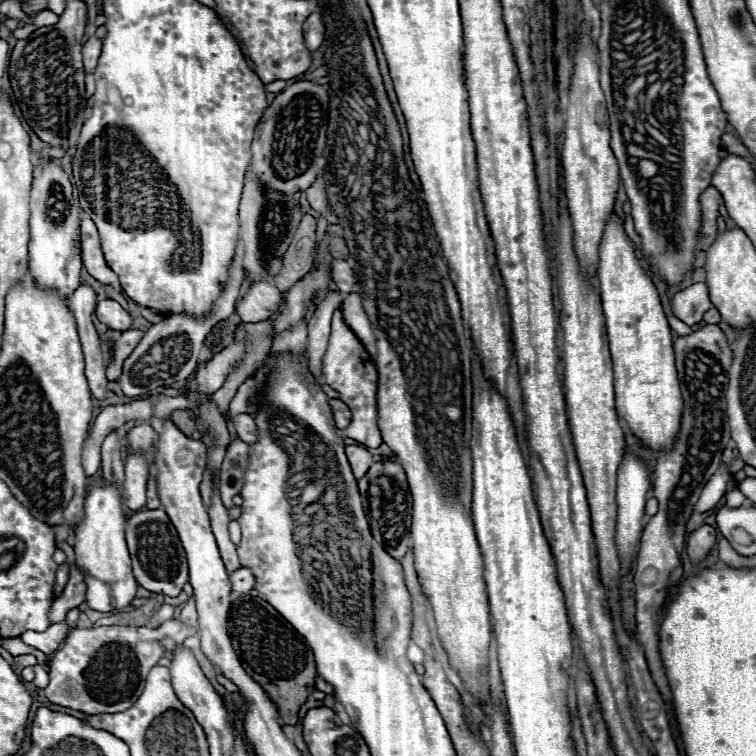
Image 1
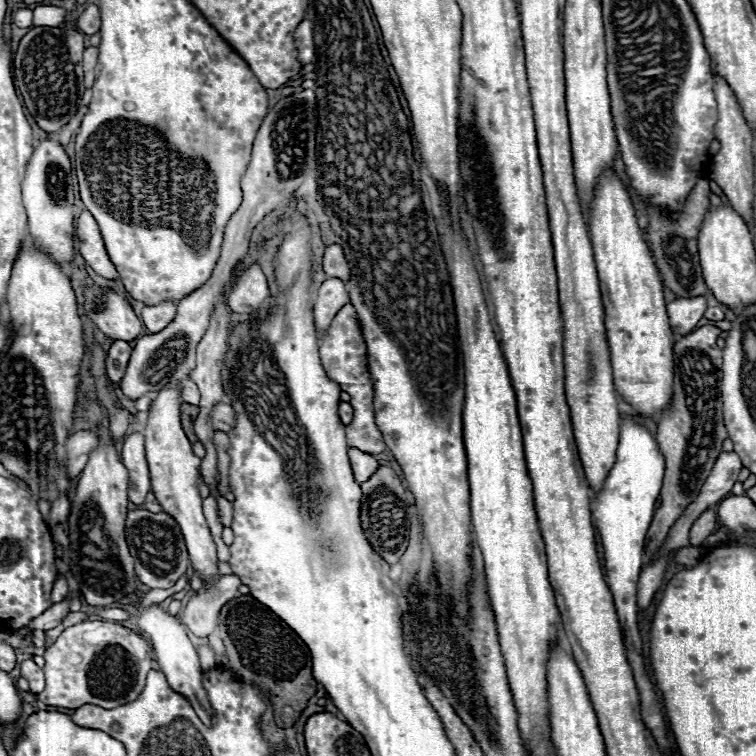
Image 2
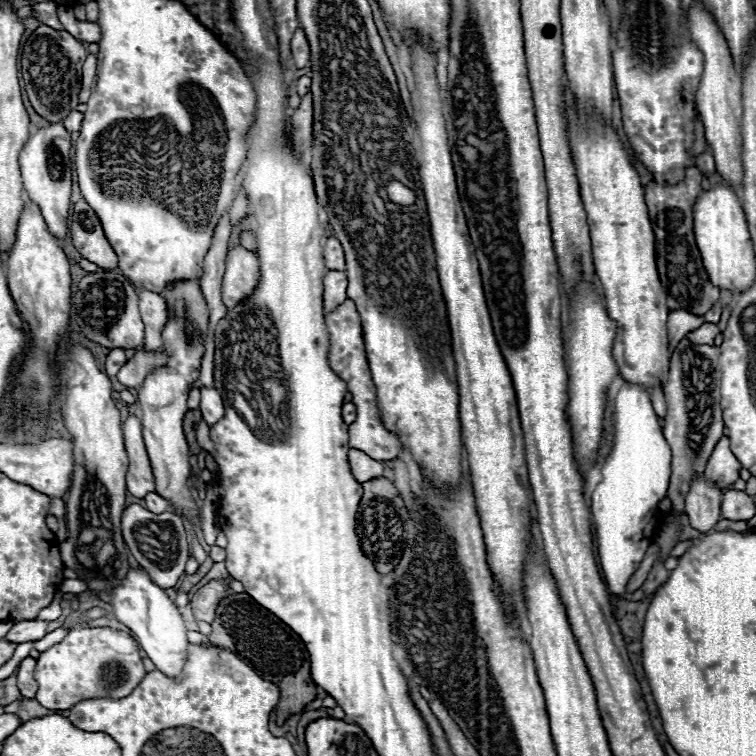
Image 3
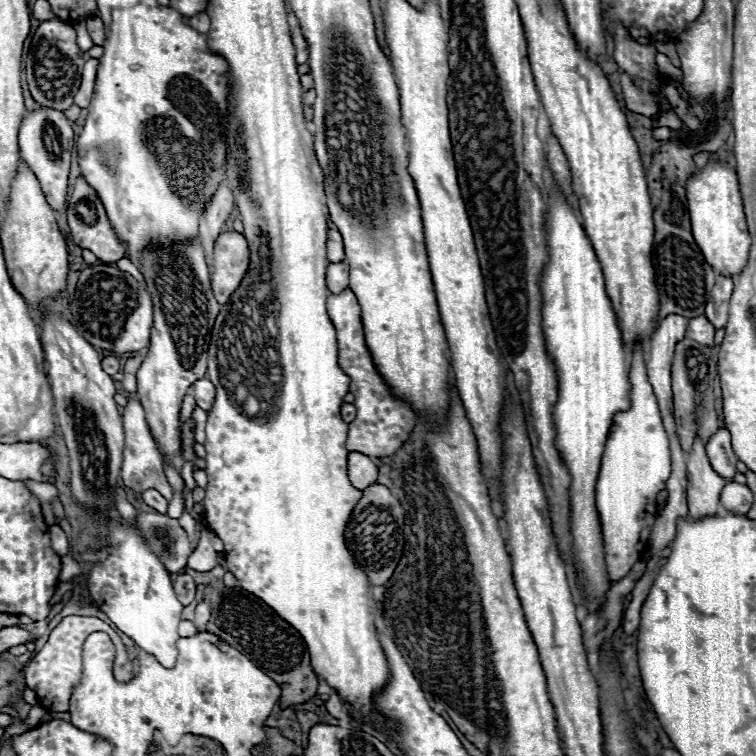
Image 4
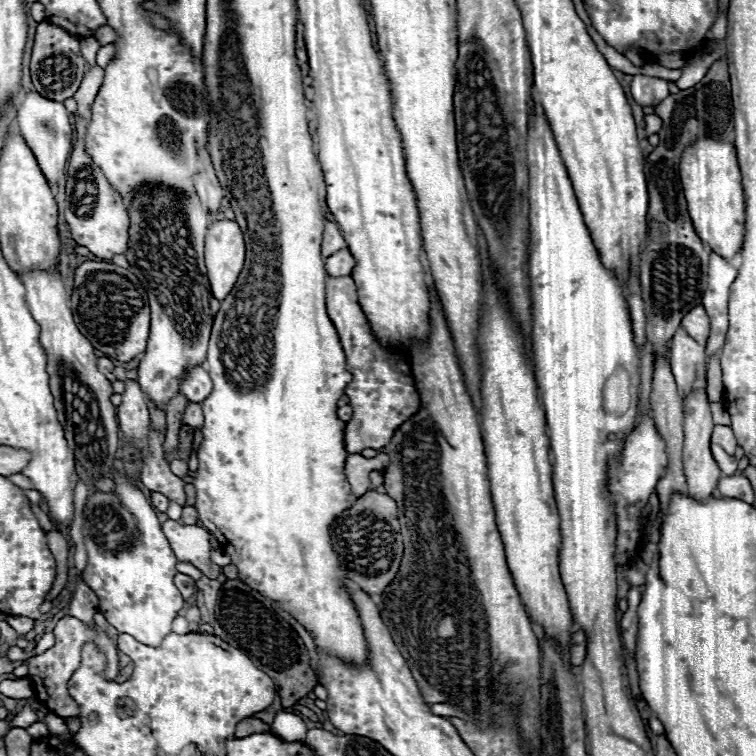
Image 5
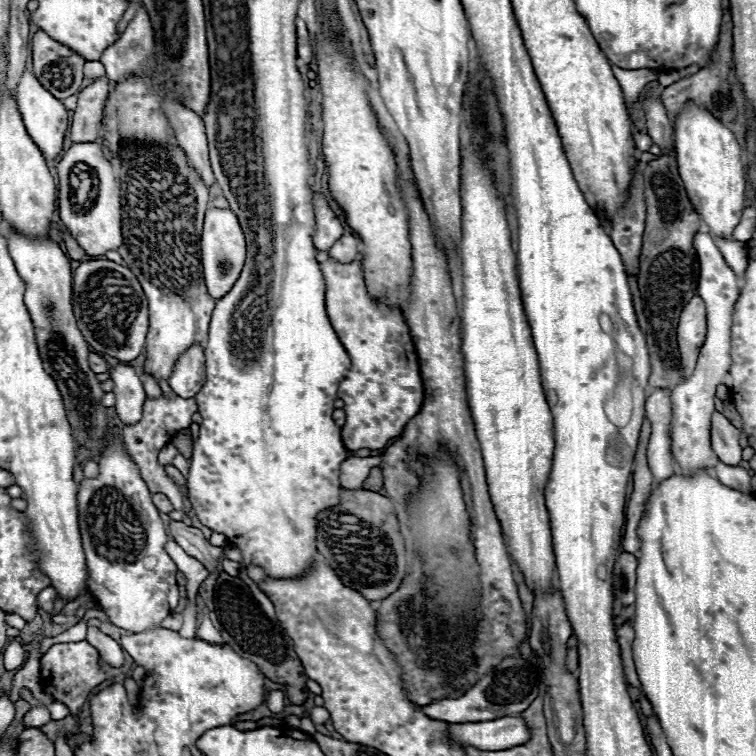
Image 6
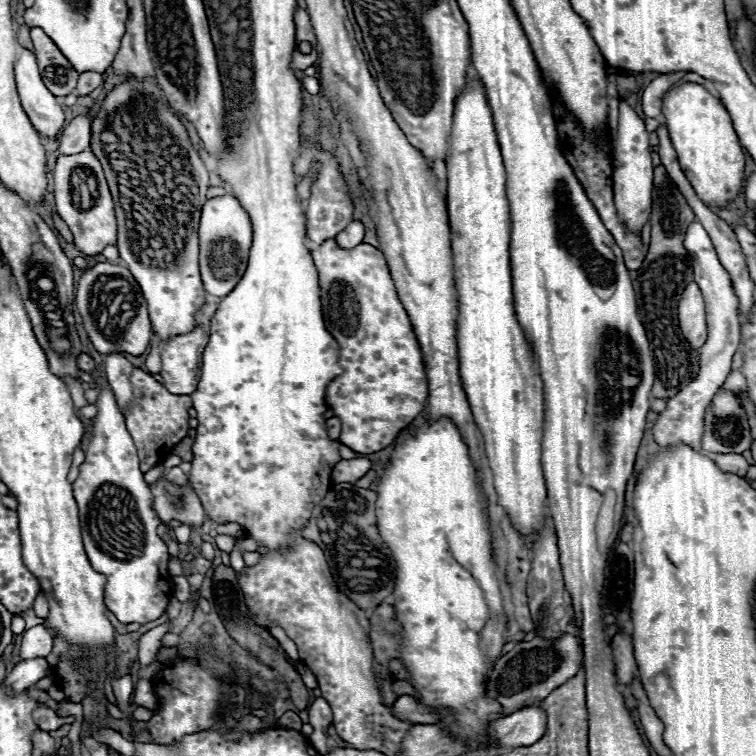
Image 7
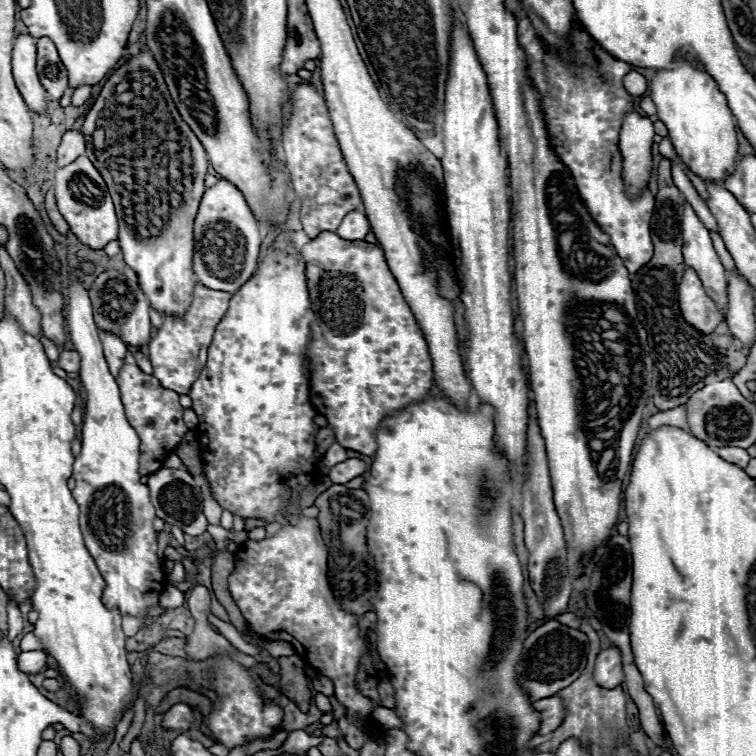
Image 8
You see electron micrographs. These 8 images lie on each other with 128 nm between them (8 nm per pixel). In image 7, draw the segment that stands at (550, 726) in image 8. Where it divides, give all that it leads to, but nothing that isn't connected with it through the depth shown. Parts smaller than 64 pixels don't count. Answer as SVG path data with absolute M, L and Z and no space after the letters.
M528 706L492 722L490 736L496 740L498 748L530 746L544 736L546 722L548 716L540 706Z

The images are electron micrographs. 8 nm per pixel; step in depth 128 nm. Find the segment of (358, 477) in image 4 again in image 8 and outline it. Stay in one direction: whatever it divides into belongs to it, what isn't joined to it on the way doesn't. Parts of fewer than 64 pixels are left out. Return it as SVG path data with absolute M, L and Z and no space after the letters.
M348 458L348 460L340 462L340 464L336 464L336 466L330 470L328 478L332 480L332 484L346 484L346 482L350 482L350 480L356 478L356 476L362 476L364 472L366 472L366 464L364 464L362 460L358 460L358 458Z

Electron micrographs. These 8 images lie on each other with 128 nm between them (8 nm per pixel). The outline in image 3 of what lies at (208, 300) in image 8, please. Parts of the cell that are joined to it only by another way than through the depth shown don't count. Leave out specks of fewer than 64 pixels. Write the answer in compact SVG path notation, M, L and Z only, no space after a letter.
M206 386L200 388L200 412L208 424L214 424L224 416L222 398L214 388L206 388Z

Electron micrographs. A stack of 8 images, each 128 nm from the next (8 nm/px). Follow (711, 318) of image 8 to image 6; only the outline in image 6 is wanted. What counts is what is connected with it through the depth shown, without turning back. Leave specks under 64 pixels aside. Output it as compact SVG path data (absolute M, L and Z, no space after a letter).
M694 294L690 302L682 308L676 338L678 338L678 348L682 354L684 378L688 378L696 366L698 350L706 338L706 310L698 294Z

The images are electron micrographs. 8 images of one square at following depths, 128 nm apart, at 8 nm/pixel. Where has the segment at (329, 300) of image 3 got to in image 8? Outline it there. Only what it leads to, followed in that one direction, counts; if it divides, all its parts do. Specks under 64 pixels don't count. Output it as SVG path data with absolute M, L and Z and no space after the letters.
M362 210L348 212L340 228L336 230L336 234L340 234L340 238L344 240L364 240L368 232L370 232L370 222Z

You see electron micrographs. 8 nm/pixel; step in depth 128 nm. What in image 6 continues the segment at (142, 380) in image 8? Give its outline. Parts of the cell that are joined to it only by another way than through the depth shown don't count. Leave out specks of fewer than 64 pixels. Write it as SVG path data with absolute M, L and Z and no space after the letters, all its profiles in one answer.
M160 394L158 398L148 398L144 402L144 410L142 410L142 418L136 424L124 426L122 428L122 436L124 436L124 444L128 446L128 454L132 456L132 460L136 462L136 466L140 468L140 474L144 478L144 482L148 484L150 492L156 494L166 494L170 498L170 502L174 504L176 510L182 508L182 496L178 492L178 486L172 484L172 480L166 476L164 468L158 464L158 452L184 428L188 428L192 424L192 414L198 412L198 406L194 402L194 398L180 398L180 396L170 396L166 398L164 394Z

